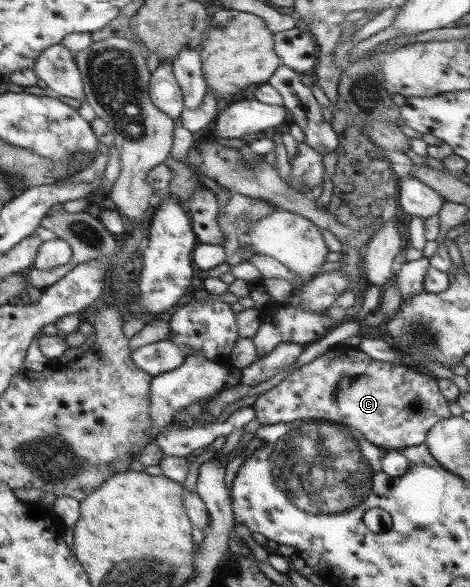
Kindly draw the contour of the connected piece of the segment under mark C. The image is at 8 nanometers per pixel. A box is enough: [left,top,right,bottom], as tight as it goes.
[250,345,449,450]

